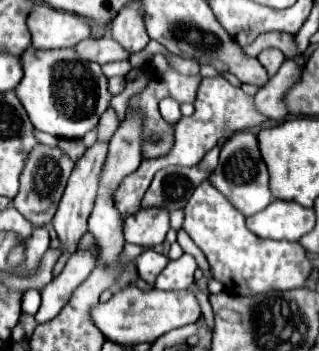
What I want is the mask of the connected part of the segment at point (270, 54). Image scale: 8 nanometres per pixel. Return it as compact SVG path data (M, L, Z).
M264 49L260 51L257 59L268 69L268 75L274 75L286 57L284 53L280 53L280 49Z

